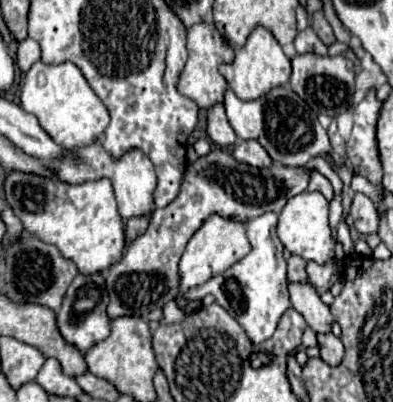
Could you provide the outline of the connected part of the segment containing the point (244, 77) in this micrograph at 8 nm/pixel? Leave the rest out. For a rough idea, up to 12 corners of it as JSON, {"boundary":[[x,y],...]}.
{"boundary":[[255,26],[219,72],[253,100],[289,80],[289,58]]}

